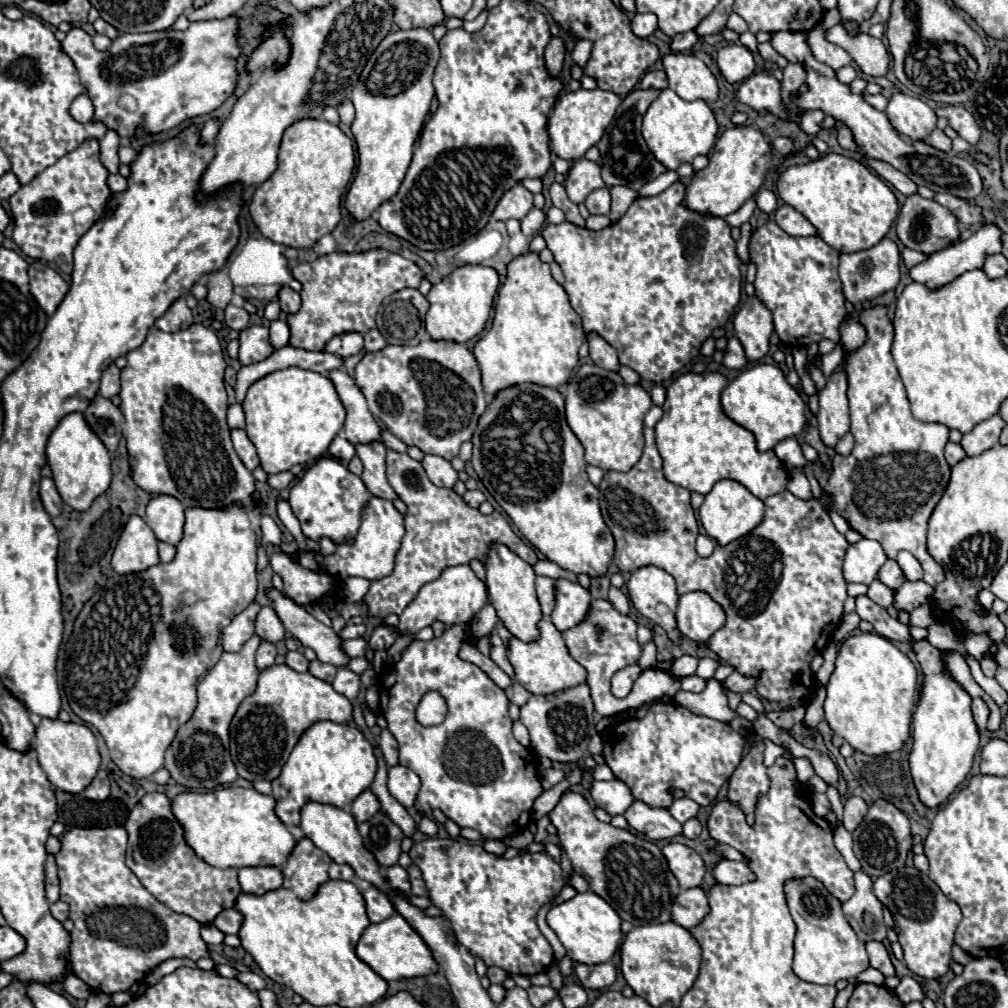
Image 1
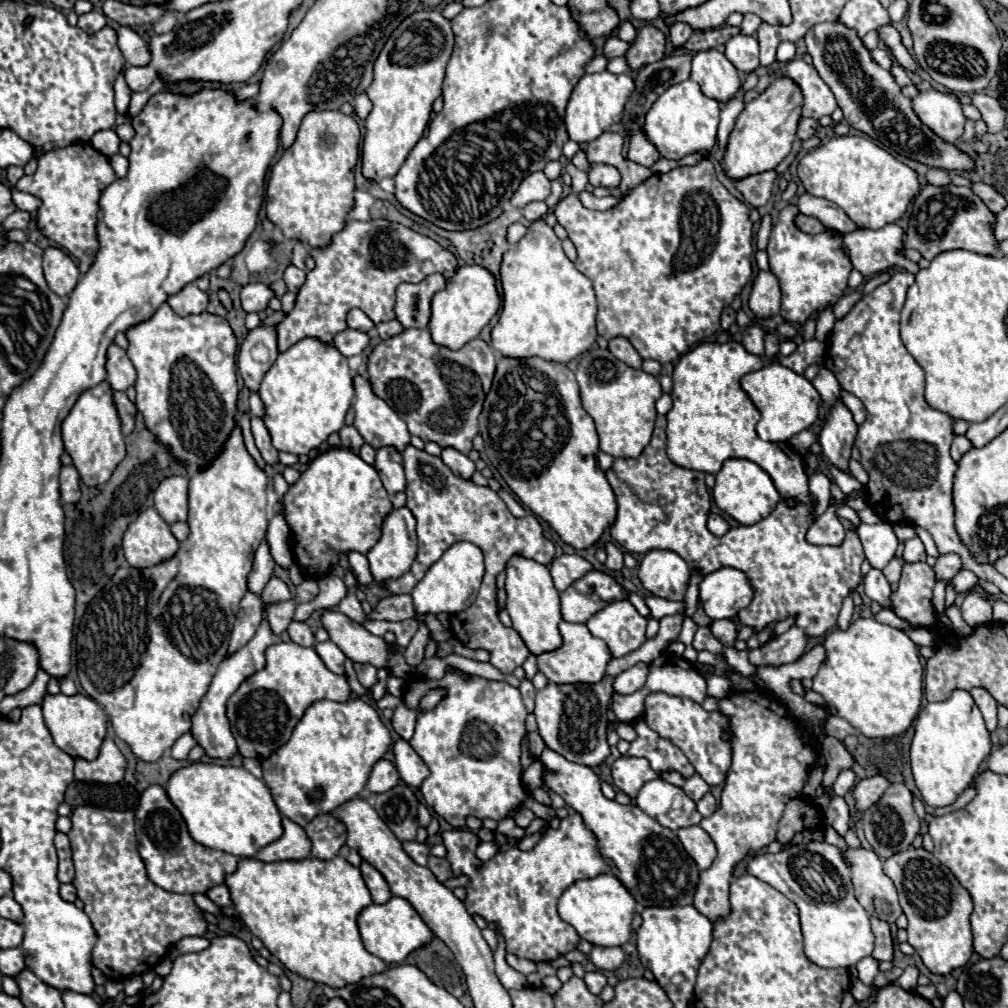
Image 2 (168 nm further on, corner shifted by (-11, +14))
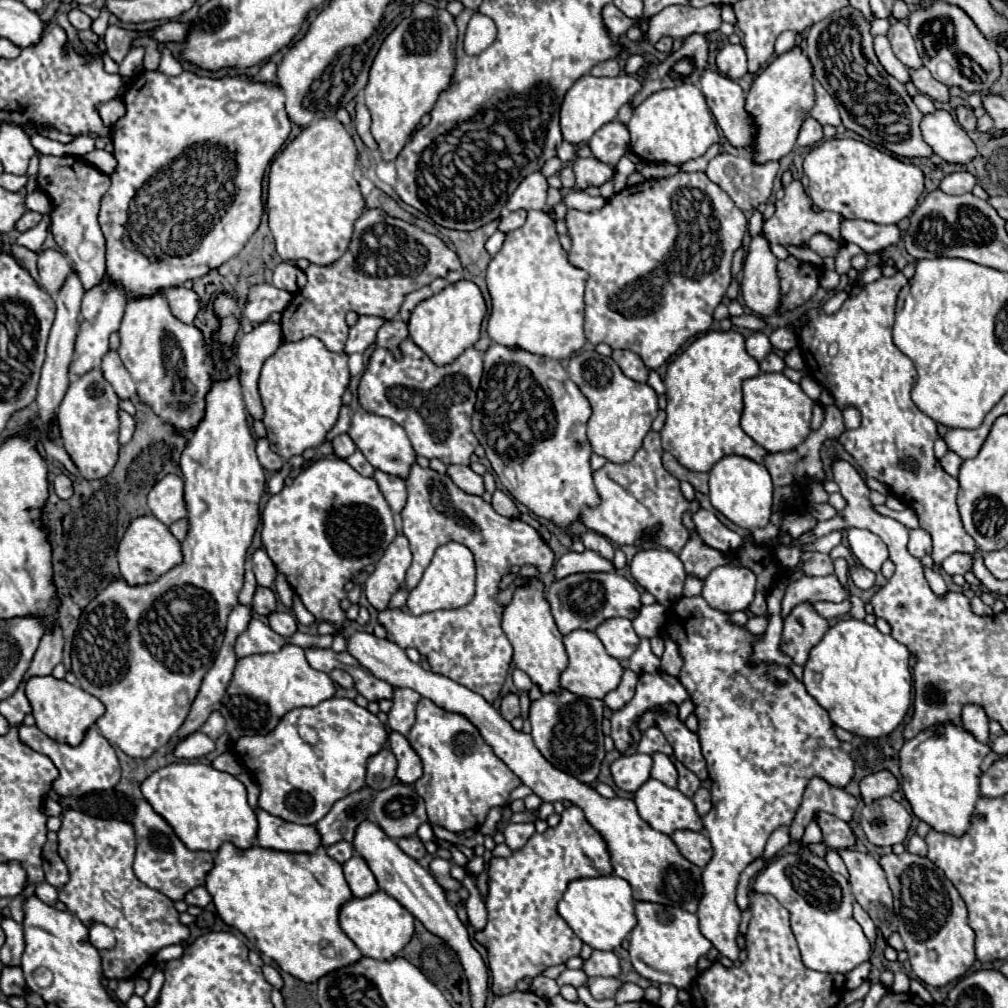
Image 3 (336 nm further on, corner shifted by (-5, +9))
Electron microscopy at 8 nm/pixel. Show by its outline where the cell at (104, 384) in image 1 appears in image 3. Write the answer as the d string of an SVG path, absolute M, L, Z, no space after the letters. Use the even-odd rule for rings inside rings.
M107 351L107 355L103 357L103 363L101 363L101 371L103 371L103 377L113 385L119 399L135 399L137 397L135 383L115 351Z

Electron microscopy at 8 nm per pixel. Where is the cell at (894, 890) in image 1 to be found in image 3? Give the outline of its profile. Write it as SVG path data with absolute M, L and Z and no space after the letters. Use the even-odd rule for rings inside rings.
M909 851L895 855L883 855L879 859L879 865L883 867L887 879L889 879L889 887L893 891L893 907L895 907L895 915L899 919L899 935L905 943L905 951L909 953L909 963L913 967L913 973L917 975L917 979L921 979L927 985L933 987L941 987L947 985L959 977L963 977L969 967L975 961L975 933L967 923L967 909L965 903L961 899L961 895L957 893L957 889L953 887L953 883L945 877L945 873L927 857L919 857L913 855Z

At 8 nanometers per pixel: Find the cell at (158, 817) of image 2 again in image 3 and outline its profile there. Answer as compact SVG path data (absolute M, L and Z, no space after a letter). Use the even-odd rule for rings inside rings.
M143 799L133 817L133 829L137 837L137 851L133 861L133 871L139 881L143 881L147 887L167 895L173 901L185 899L185 893L189 889L195 889L205 883L207 873L213 869L213 855L207 851L191 851L183 845L183 841L175 835L173 827L153 811L153 807Z

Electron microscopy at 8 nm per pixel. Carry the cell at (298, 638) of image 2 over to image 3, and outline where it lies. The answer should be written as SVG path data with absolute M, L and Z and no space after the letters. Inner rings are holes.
M275 611L267 617L269 621L269 627L279 633L281 637L291 637L293 633L297 633L297 621L291 613L281 613L281 611Z

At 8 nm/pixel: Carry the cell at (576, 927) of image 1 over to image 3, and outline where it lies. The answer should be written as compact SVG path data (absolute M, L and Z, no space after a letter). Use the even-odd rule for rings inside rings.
M617 875L571 881L563 899L559 901L559 915L567 921L567 925L583 943L587 943L591 949L601 951L617 949L637 923L633 913L631 887L625 879Z

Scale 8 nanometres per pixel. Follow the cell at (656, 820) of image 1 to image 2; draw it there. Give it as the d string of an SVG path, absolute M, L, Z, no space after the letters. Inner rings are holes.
M655 778L643 784L635 796L635 804L655 818L661 826L677 832L679 828L693 826L701 822L701 814L695 808L695 802L677 786Z

